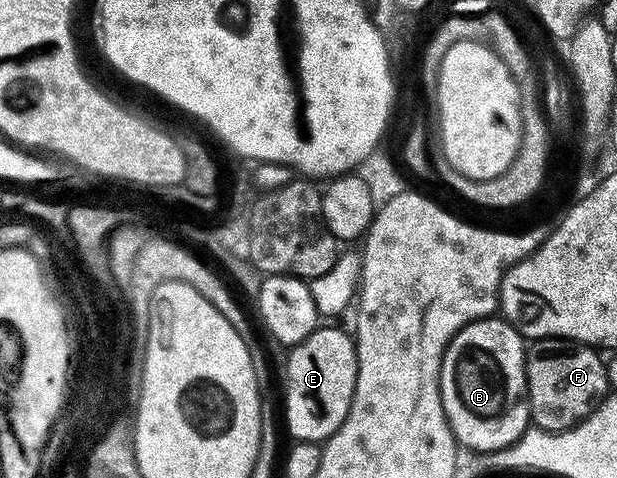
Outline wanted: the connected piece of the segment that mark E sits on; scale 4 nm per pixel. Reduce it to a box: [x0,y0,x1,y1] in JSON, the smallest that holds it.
[285,327,358,443]

